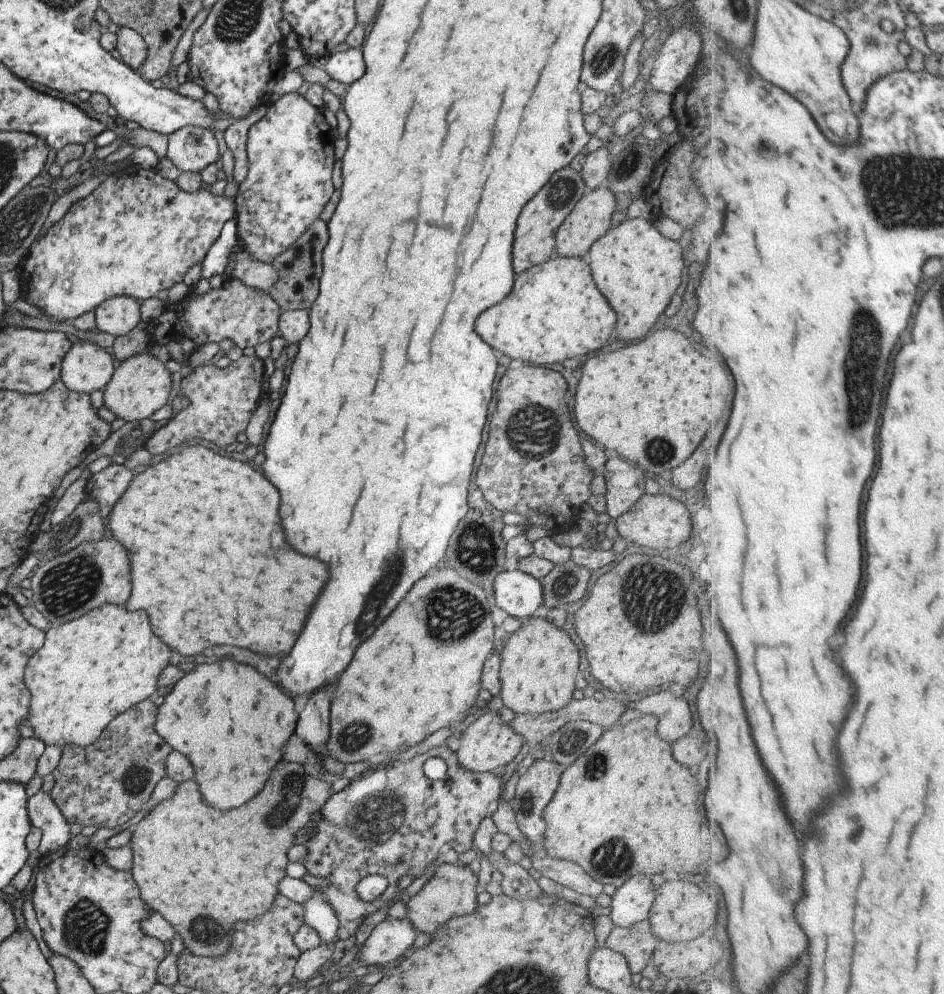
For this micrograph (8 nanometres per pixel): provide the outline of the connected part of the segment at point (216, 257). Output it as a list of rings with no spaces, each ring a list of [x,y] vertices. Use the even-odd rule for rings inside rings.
[[[235,219],[225,221],[225,224],[221,227],[219,236],[217,236],[215,242],[211,243],[200,264],[200,278],[209,279],[211,276],[215,276],[215,274],[223,274],[229,257],[238,244],[236,230]]]

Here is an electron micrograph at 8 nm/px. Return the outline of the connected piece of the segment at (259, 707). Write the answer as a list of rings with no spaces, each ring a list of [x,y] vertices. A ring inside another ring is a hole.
[[[203,664],[173,684],[171,692],[156,708],[154,729],[173,750],[187,756],[195,772],[195,782],[205,802],[213,808],[227,810],[251,800],[261,790],[269,770],[281,758],[279,748],[285,744],[285,740],[293,732],[295,722],[297,722],[297,714],[293,710],[293,702],[273,682],[261,676],[255,668],[247,664],[245,666],[239,664],[237,674],[235,672],[227,674],[221,670],[219,664]],[[181,684],[187,684],[187,688],[191,688],[191,692],[195,694],[191,696],[191,700],[195,698],[195,710],[179,710],[179,706],[183,704],[183,698],[179,696]]]

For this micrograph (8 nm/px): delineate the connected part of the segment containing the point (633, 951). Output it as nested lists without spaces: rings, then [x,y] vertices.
[[[648,920],[630,924],[629,927],[610,932],[605,938],[605,947],[624,956],[630,974],[641,972],[650,960],[657,938],[650,931]]]

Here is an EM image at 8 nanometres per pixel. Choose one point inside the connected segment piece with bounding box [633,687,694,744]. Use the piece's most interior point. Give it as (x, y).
(674, 715)

